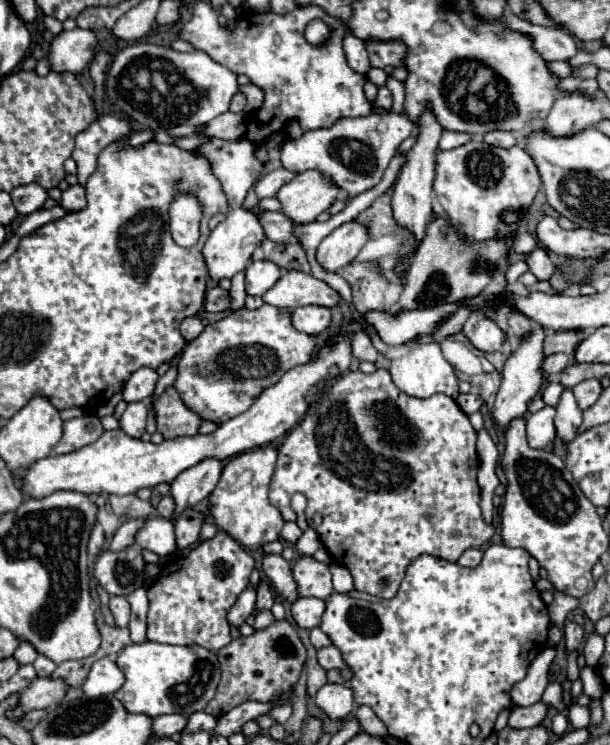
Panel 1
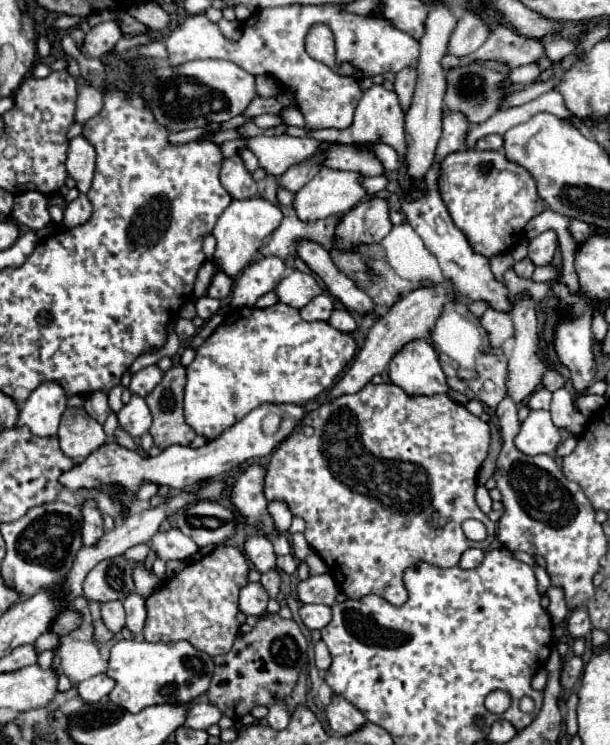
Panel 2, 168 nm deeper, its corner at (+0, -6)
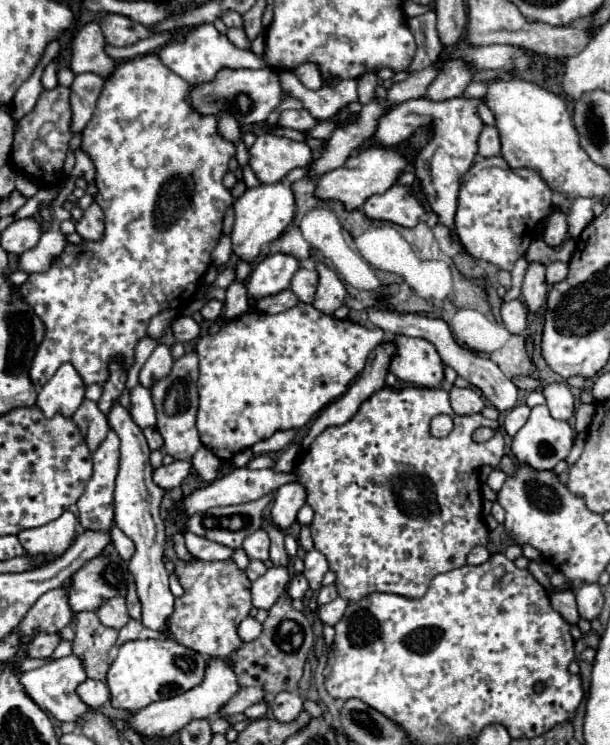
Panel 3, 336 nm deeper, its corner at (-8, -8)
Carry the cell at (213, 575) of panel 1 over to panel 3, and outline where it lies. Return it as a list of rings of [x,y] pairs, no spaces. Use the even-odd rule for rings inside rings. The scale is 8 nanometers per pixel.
[[[178,561],[176,573],[184,587],[184,595],[174,601],[174,611],[166,619],[166,631],[162,635],[198,651],[200,655],[228,659],[242,645],[238,625],[252,609],[246,571],[238,569],[234,561]]]

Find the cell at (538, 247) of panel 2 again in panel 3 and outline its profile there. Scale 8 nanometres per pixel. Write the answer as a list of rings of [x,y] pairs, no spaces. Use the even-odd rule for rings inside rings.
[[[552,213],[546,223],[544,231],[544,241],[548,247],[560,247],[568,239],[568,227],[566,227],[566,217],[562,213]]]

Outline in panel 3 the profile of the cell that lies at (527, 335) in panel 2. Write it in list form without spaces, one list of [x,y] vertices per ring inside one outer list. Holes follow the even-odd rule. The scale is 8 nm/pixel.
[[[530,263],[524,283],[522,283],[522,303],[530,313],[540,311],[540,307],[546,303],[548,297],[548,285],[544,279],[546,267],[540,263]]]

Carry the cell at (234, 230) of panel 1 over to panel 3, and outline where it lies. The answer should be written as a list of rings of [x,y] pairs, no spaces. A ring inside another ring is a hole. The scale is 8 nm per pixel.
[[[272,183],[248,189],[242,197],[234,203],[234,227],[232,227],[232,251],[248,263],[254,263],[260,255],[260,249],[278,239],[282,231],[294,219],[294,195],[288,183]]]

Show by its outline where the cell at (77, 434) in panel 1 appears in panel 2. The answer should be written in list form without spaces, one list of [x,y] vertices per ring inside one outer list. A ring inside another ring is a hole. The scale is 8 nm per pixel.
[[[68,407],[64,411],[58,437],[60,449],[72,459],[88,457],[88,453],[96,451],[106,441],[104,429],[86,413],[84,407]]]

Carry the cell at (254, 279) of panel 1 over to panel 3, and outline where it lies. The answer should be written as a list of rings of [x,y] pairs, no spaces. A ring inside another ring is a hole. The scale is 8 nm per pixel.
[[[274,253],[260,261],[250,277],[246,279],[246,289],[250,297],[268,297],[276,295],[290,287],[292,275],[300,269],[300,263],[292,255]]]

